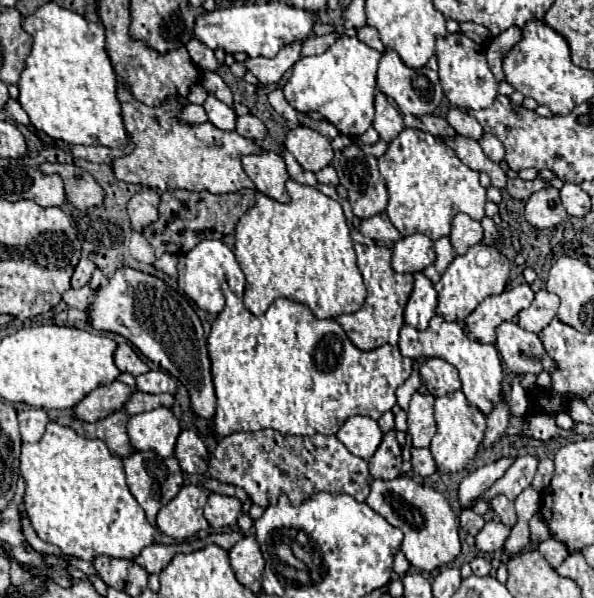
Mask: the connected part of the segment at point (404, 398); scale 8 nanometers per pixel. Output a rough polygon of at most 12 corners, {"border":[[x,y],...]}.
{"border":[[414,363],[412,377],[396,389],[398,405],[408,411],[412,393],[422,385],[418,367]]}

